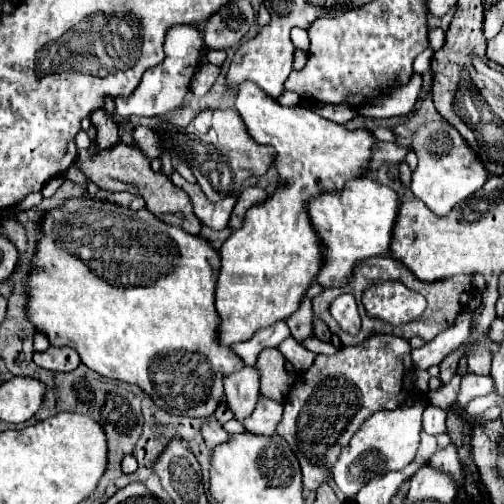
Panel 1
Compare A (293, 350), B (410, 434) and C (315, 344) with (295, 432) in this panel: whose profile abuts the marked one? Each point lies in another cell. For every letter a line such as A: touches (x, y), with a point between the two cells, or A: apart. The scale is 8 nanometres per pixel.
A: touches (309, 367)
B: touches (353, 435)
C: touches (328, 354)

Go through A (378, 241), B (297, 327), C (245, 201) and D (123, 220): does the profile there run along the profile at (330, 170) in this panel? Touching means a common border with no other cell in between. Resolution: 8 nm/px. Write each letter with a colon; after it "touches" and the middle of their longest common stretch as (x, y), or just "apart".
A: touches (316, 227)
B: touches (297, 309)
C: touches (247, 211)
D: touches (215, 305)

